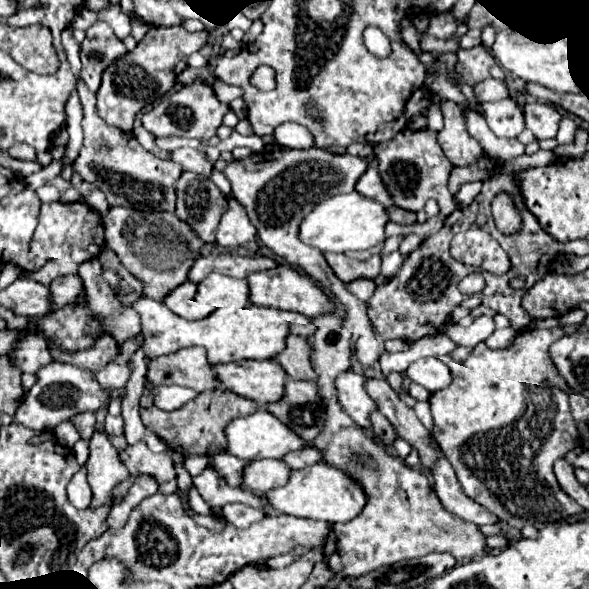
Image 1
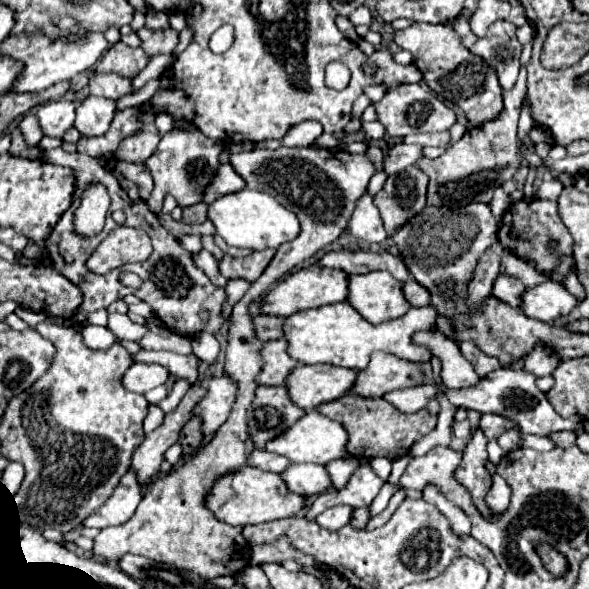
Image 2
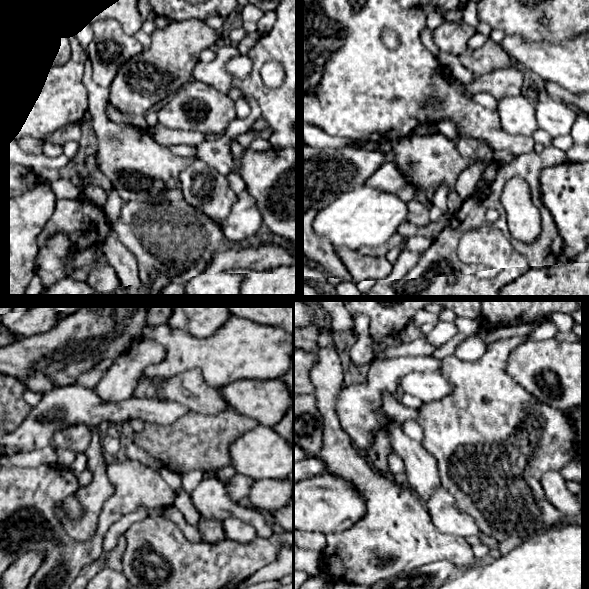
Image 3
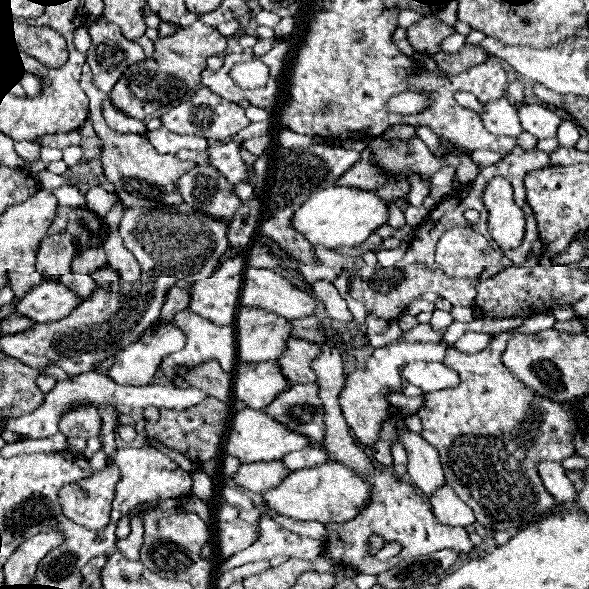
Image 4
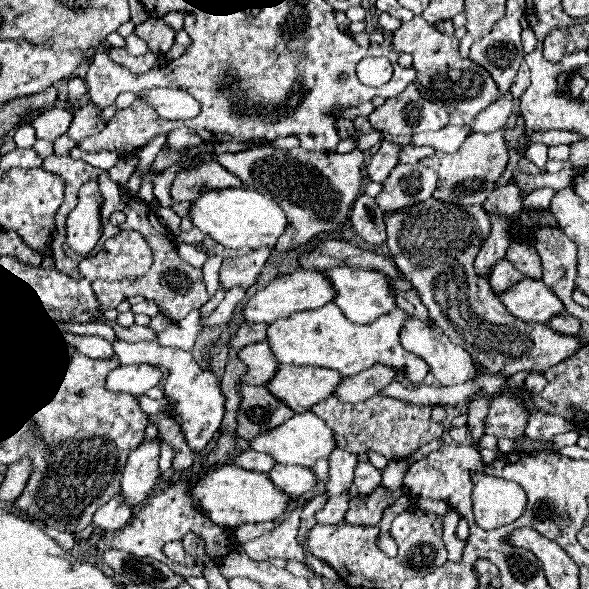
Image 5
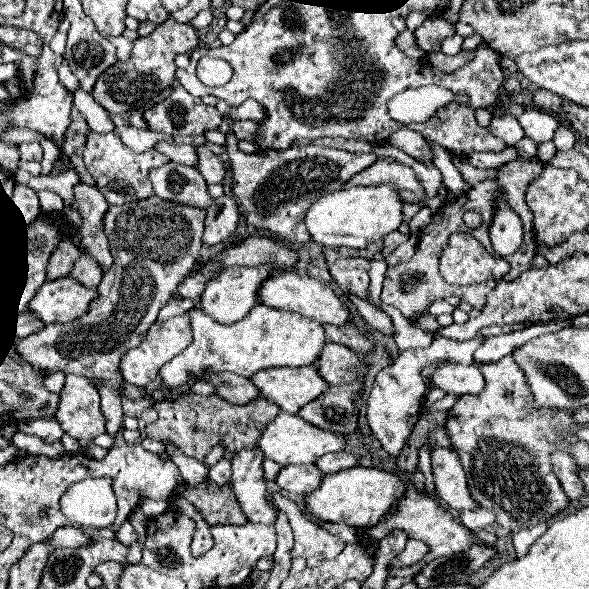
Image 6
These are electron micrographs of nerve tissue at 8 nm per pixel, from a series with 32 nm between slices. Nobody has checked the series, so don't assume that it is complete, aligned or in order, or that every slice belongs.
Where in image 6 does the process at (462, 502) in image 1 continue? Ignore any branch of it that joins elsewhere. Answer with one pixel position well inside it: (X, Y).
(482, 518)

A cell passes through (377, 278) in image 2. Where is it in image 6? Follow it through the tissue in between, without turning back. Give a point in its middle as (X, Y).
(233, 292)

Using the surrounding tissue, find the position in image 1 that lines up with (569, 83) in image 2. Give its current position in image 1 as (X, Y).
(31, 86)

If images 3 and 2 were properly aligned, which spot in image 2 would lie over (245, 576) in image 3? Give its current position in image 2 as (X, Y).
(327, 561)

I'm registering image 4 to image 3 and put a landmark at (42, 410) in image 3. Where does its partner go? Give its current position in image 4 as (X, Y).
(53, 396)

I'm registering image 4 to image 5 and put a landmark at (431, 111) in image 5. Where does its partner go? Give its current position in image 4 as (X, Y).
(183, 114)

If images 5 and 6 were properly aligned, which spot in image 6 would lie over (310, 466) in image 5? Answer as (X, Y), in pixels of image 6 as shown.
(278, 466)

